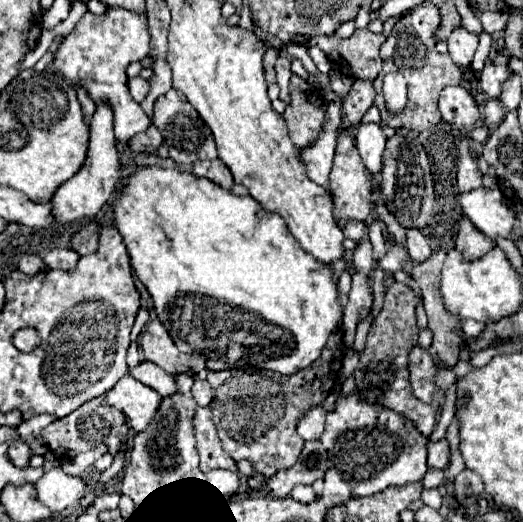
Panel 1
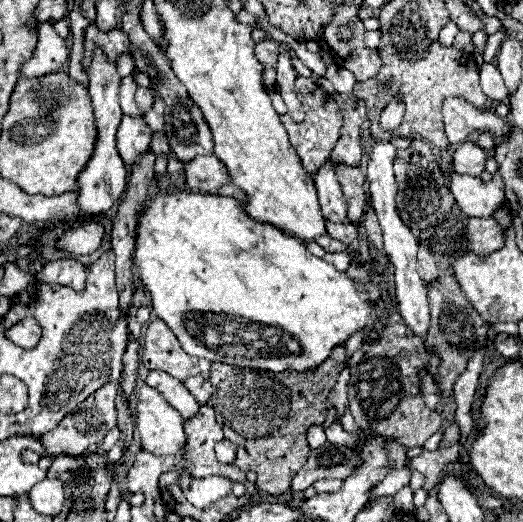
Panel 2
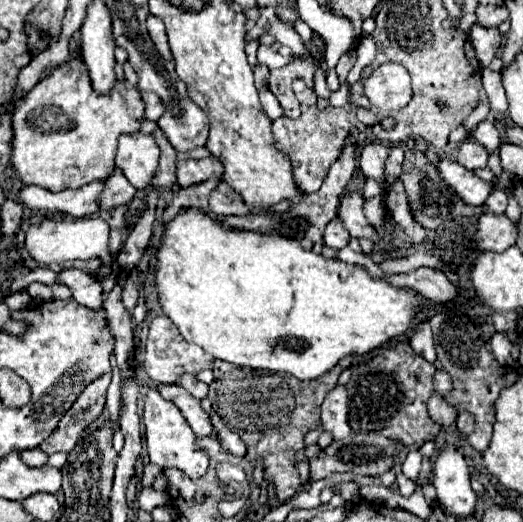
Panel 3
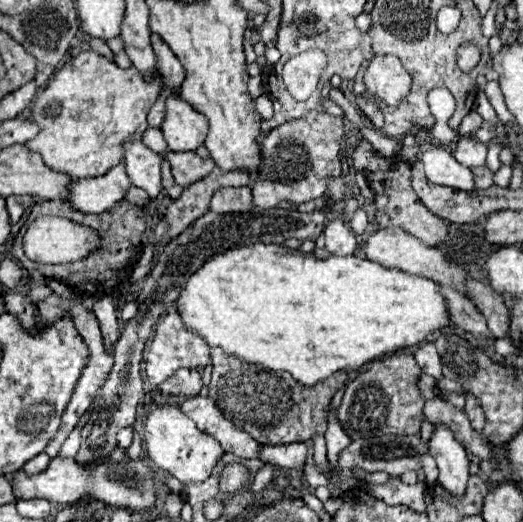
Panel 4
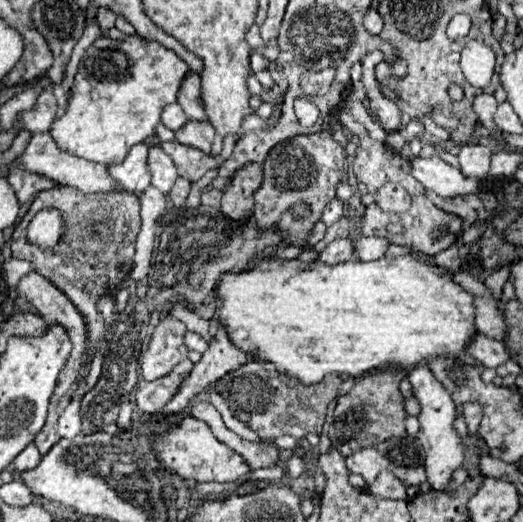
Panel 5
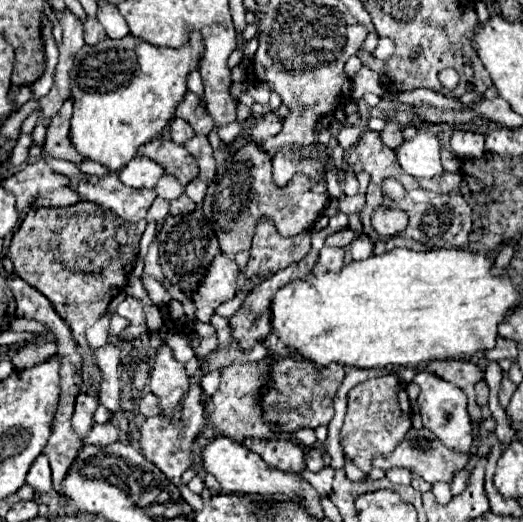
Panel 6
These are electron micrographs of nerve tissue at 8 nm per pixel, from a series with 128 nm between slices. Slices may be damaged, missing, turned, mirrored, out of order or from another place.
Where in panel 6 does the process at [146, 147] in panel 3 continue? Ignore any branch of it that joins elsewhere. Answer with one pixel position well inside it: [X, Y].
[169, 188]

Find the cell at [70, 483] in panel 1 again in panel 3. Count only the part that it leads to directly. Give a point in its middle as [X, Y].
[44, 508]

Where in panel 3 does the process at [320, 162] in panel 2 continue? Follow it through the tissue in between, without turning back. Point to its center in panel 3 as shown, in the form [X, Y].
[312, 144]

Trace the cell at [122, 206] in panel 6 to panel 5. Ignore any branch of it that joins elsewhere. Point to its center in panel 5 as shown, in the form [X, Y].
[43, 156]

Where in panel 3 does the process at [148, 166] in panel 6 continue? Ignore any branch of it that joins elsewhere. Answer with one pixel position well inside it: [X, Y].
[85, 202]

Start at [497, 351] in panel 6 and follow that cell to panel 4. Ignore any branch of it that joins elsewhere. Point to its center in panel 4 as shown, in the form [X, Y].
[465, 315]

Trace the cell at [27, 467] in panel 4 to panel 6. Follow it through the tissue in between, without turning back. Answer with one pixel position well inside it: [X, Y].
[40, 476]

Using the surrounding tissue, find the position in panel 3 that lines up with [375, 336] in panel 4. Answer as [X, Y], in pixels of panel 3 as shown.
[375, 336]

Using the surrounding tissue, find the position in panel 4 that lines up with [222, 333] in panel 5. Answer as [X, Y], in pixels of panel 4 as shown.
[226, 335]

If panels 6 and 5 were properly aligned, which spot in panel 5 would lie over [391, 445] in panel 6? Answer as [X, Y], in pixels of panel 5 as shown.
[381, 452]

